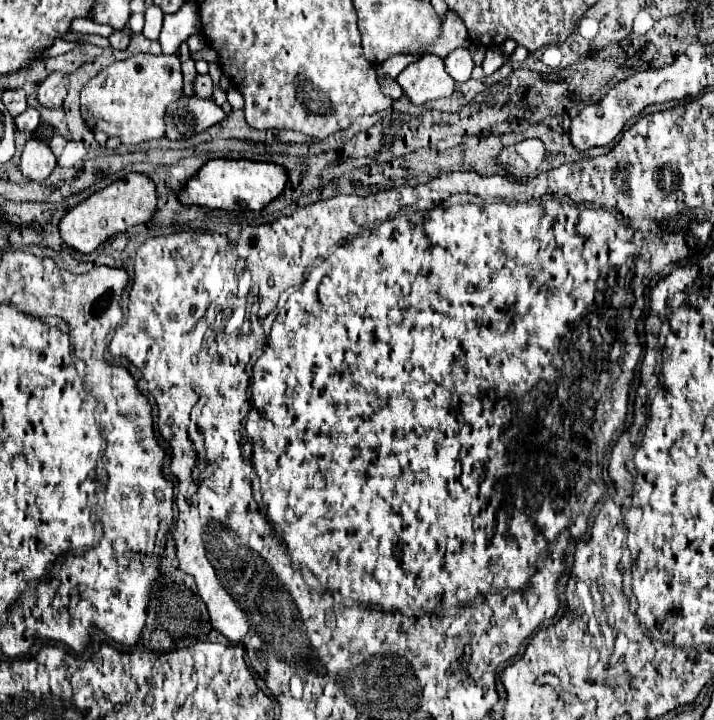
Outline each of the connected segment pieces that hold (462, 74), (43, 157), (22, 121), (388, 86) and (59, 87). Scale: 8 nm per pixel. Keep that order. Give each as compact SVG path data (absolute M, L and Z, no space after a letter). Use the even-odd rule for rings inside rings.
M456 48L444 58L444 66L446 66L446 72L456 82L466 82L472 76L474 62L472 62L472 56L470 56L468 48Z
M28 138L24 144L24 152L20 158L20 170L30 180L46 180L56 166L56 156L48 148L46 142Z
M28 108L20 116L16 116L16 128L22 130L22 132L26 132L26 134L34 132L34 128L38 126L38 122L40 122L40 112L36 108Z
M386 78L386 80L382 82L382 92L384 92L386 96L394 98L394 100L398 100L398 98L402 96L402 88L400 88L400 84L398 84L396 80L390 80L390 78Z
M62 72L50 74L38 84L38 100L46 108L60 108L66 98L66 78Z

